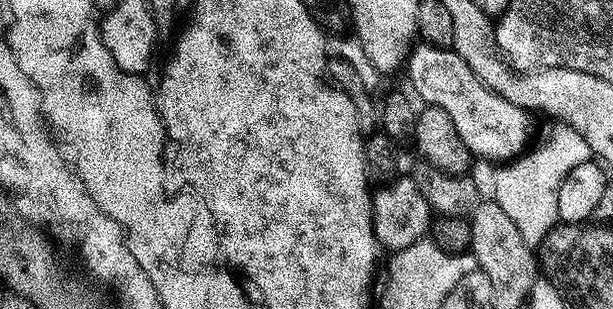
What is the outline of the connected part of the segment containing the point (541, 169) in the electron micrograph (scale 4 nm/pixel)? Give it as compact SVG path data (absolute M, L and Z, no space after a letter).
M554 146L552 156L540 150L530 153L529 156L523 156L501 170L500 177L496 180L500 193L495 193L494 199L502 206L502 210L506 210L506 214L510 214L514 226L518 226L518 234L522 234L524 241L539 246L544 243L548 233L560 220L558 190L568 173L568 148Z

